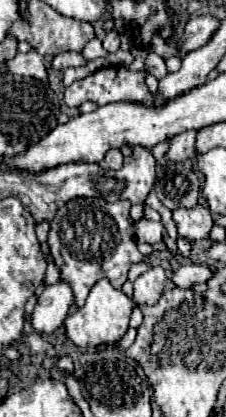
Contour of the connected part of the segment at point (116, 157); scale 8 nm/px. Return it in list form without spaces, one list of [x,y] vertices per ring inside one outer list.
[[[111,149],[107,151],[105,159],[99,163],[103,169],[121,169],[123,167],[123,155],[119,149]]]

